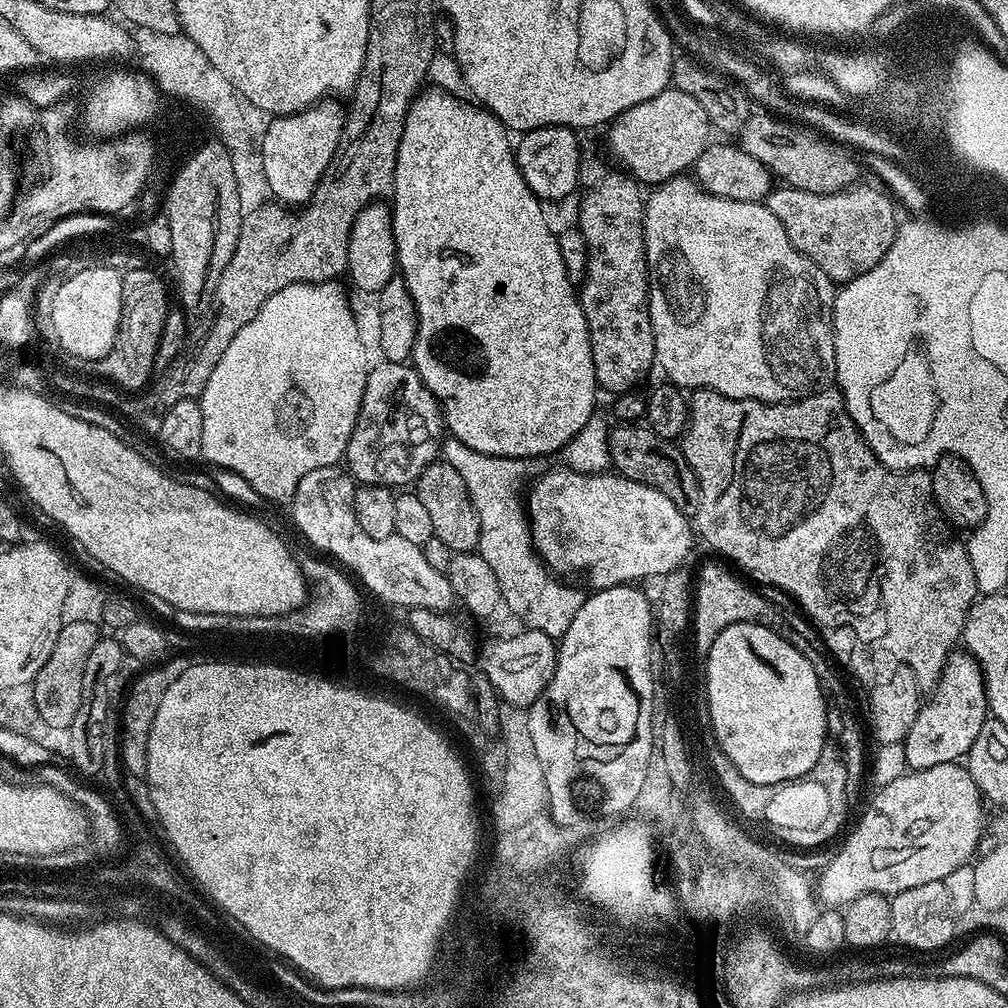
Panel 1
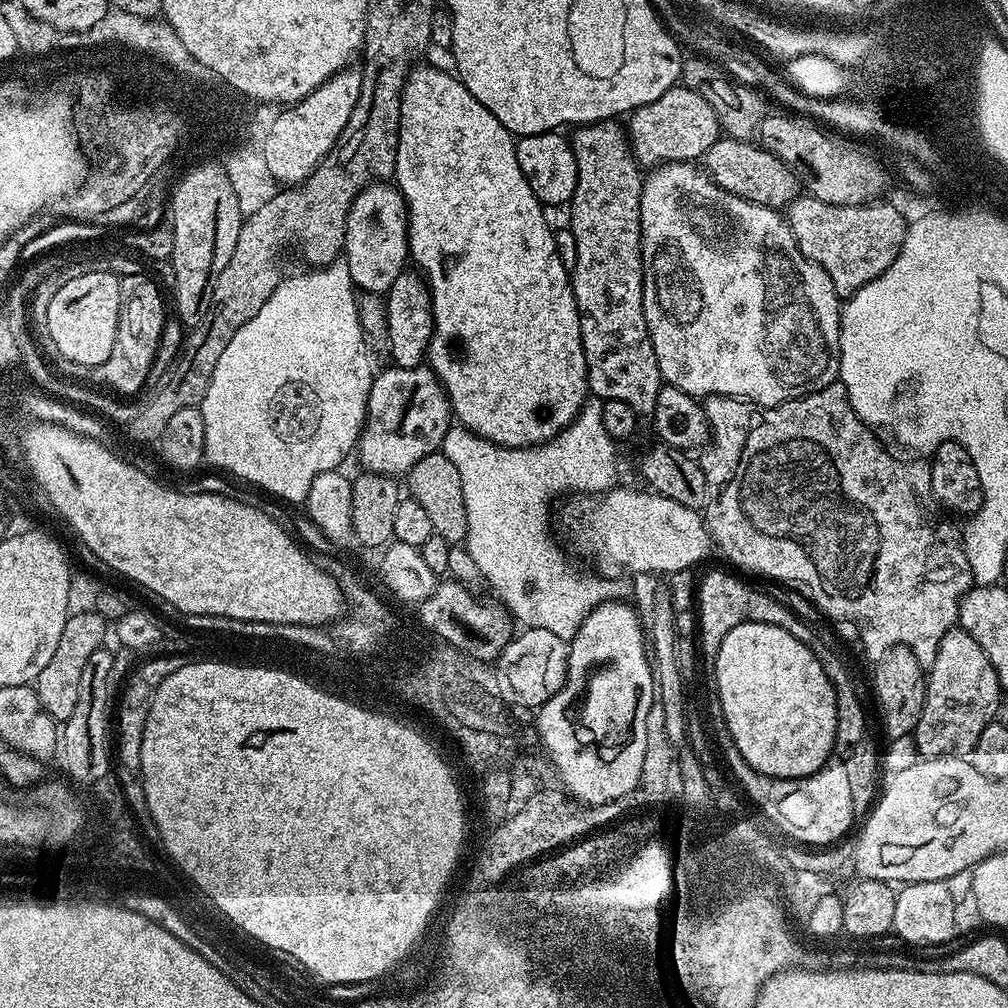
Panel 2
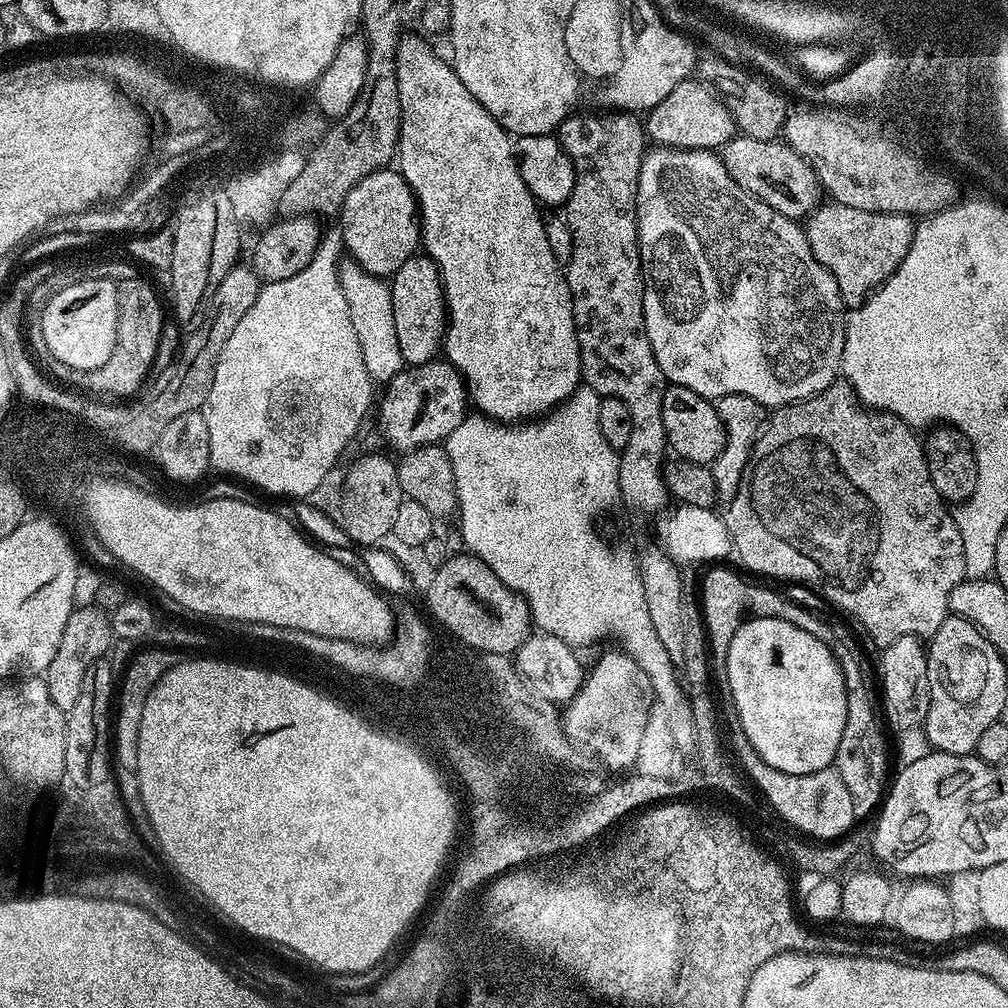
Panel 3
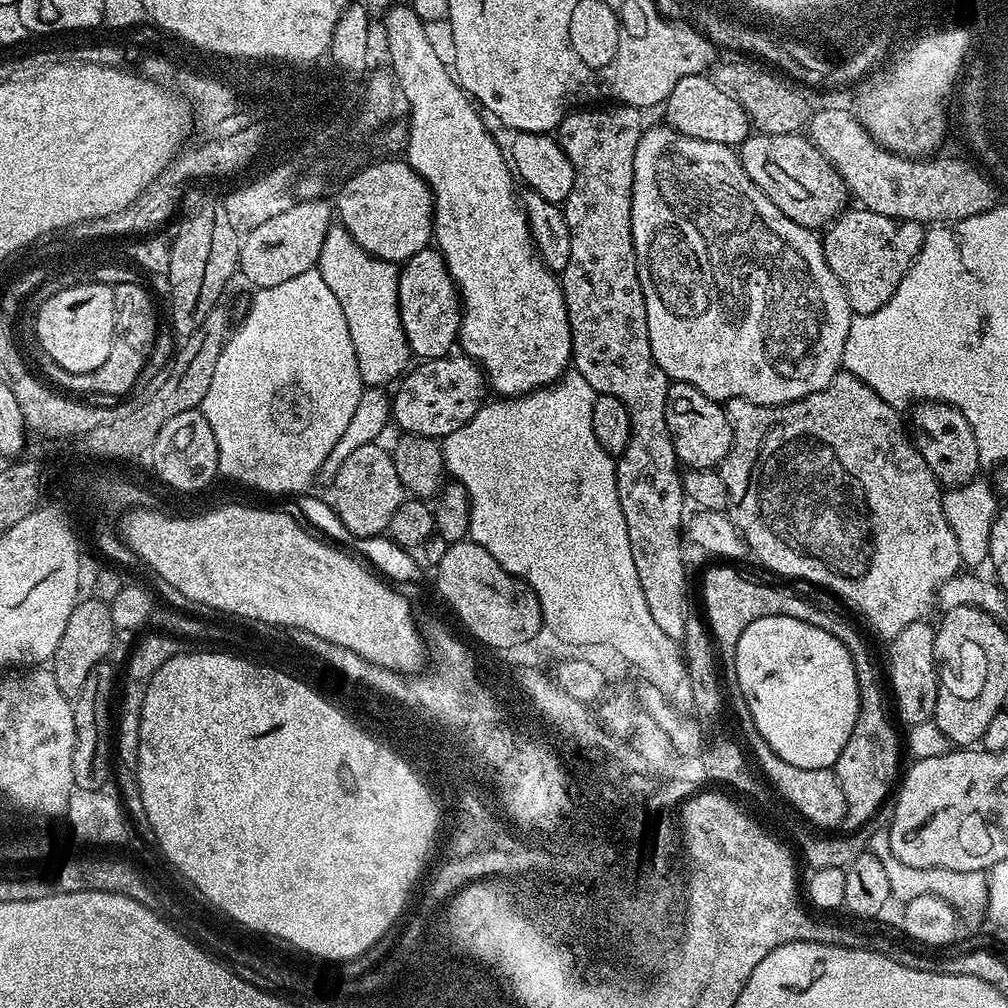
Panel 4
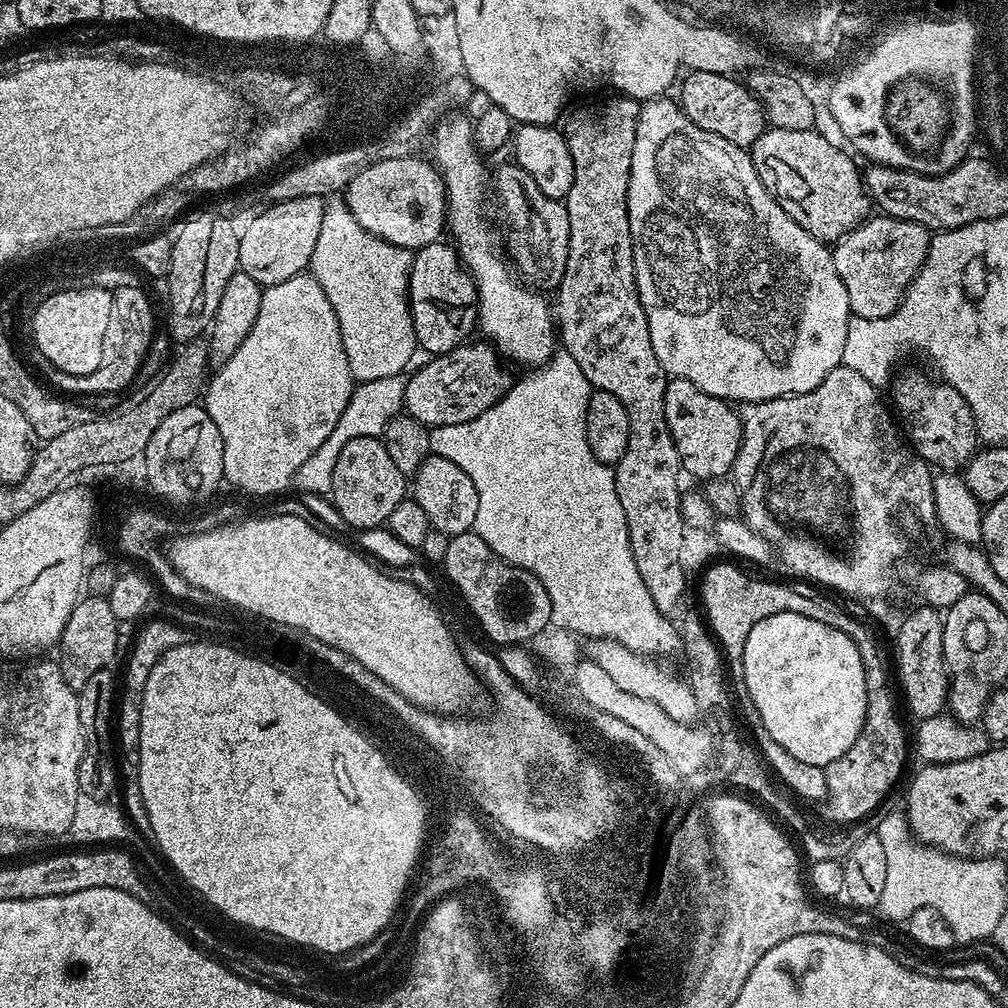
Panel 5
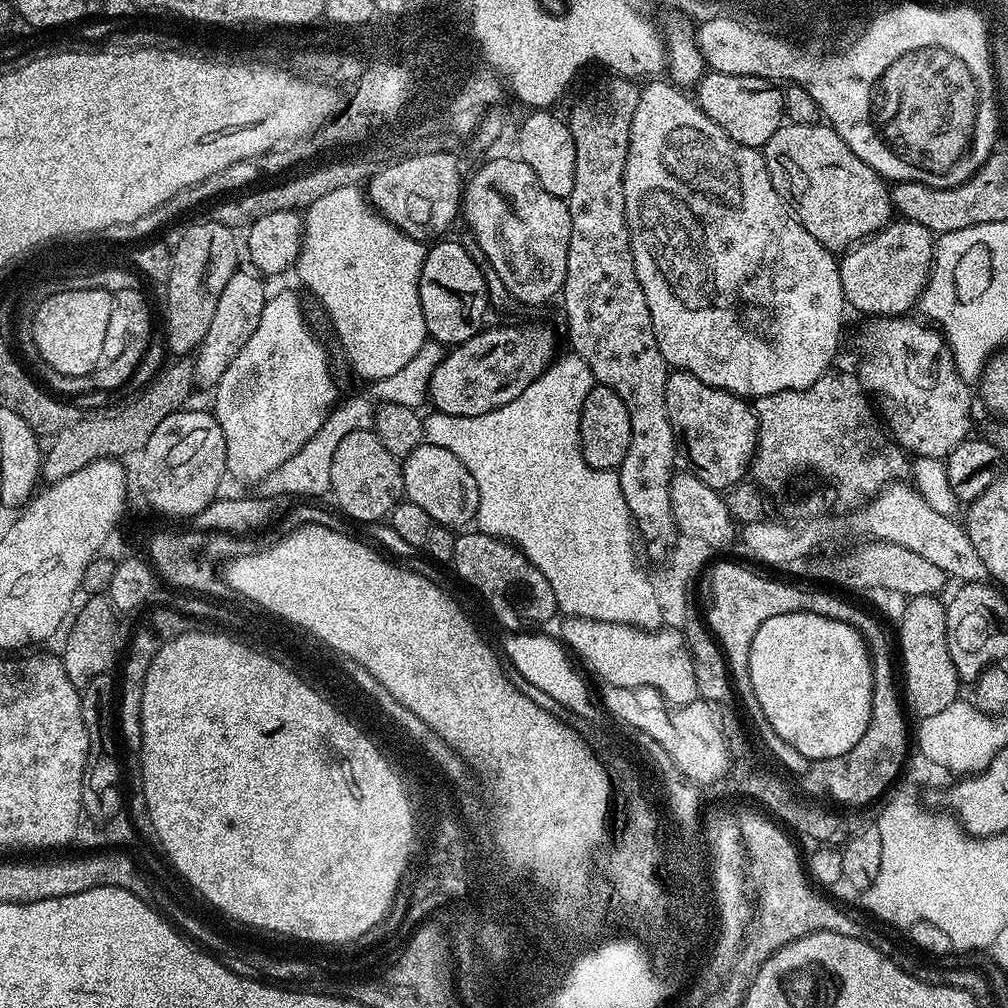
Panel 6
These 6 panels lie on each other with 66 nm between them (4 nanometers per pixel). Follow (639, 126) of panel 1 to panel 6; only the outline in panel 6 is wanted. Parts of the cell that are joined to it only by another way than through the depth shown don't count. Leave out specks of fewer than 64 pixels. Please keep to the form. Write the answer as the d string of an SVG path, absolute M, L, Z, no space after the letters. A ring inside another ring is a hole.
M708 70L694 89L694 99L706 118L718 122L718 126L722 126L722 130L726 130L734 142L760 150L766 142L770 142L770 138L774 138L786 120L784 92L776 88L779 87L771 80Z

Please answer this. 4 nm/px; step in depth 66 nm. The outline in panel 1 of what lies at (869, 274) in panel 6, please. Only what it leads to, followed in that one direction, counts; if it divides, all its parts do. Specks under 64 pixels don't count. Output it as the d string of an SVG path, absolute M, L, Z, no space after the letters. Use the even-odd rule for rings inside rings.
M776 186L769 192L766 201L770 214L774 214L778 222L782 222L792 245L807 260L817 264L836 286L849 284L854 278L866 274L866 270L878 266L896 237L898 219L896 220L896 208L892 205L891 198L876 188L860 187L853 186L830 194L814 194L810 190Z

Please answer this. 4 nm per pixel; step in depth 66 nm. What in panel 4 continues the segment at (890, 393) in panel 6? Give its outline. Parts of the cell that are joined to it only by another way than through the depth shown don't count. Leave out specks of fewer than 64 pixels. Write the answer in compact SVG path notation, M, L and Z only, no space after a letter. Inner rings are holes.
M920 402L915 405L912 420L916 423L914 432L916 449L926 458L930 470L945 489L956 489L964 484L971 484L982 471L978 458L978 442L974 438L974 430L970 430L970 422L956 408L948 404Z

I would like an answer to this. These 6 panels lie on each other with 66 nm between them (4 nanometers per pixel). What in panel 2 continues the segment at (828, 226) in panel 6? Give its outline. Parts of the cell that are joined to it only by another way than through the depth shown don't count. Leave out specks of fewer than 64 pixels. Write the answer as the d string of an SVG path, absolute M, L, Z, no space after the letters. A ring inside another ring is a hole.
M731 138L716 140L714 146L706 150L702 158L702 167L715 184L722 186L730 194L741 196L744 200L767 208L783 209L798 195L796 173L786 167L777 156L767 152L765 148L746 140Z

